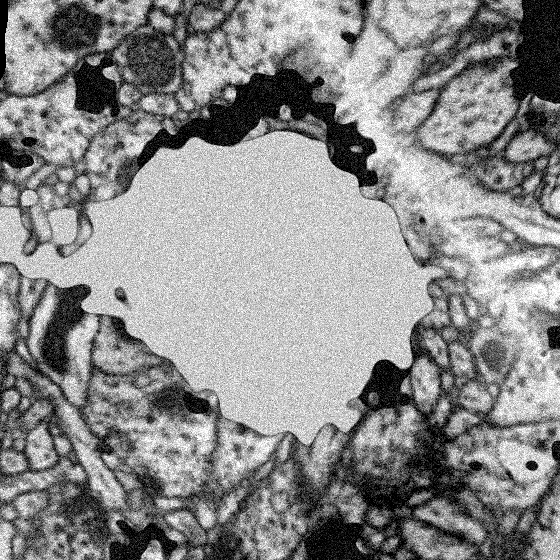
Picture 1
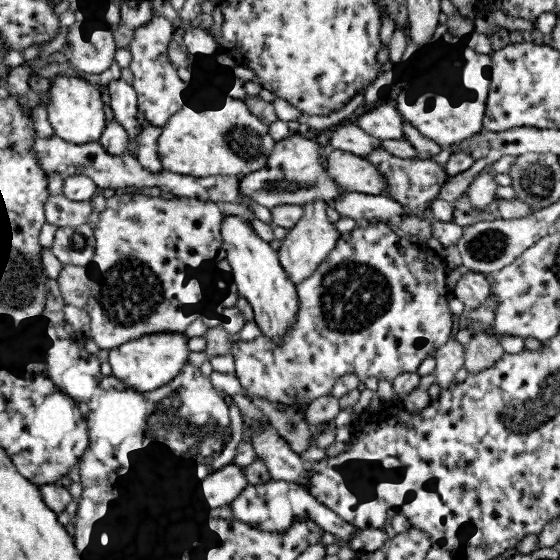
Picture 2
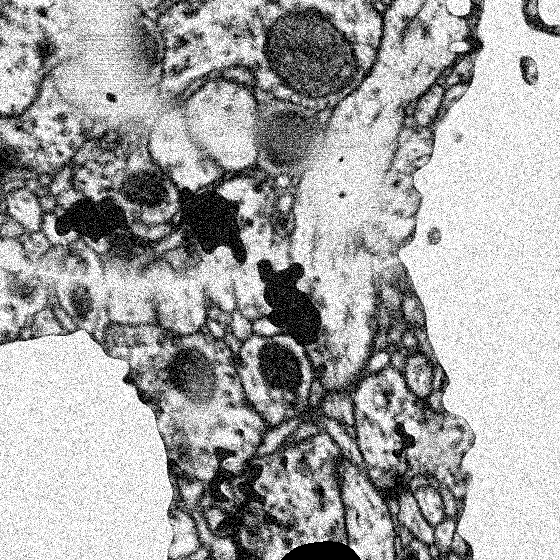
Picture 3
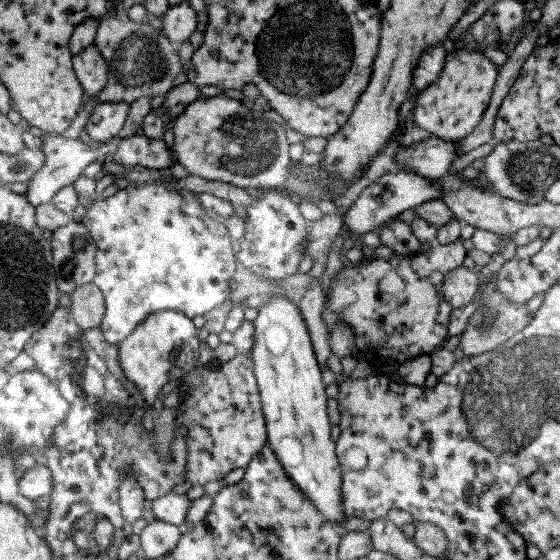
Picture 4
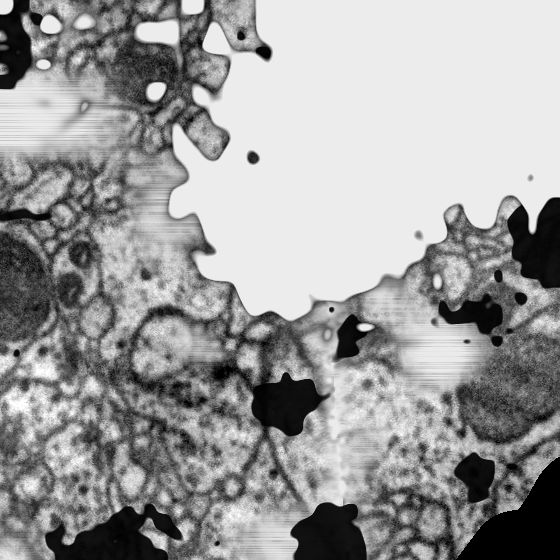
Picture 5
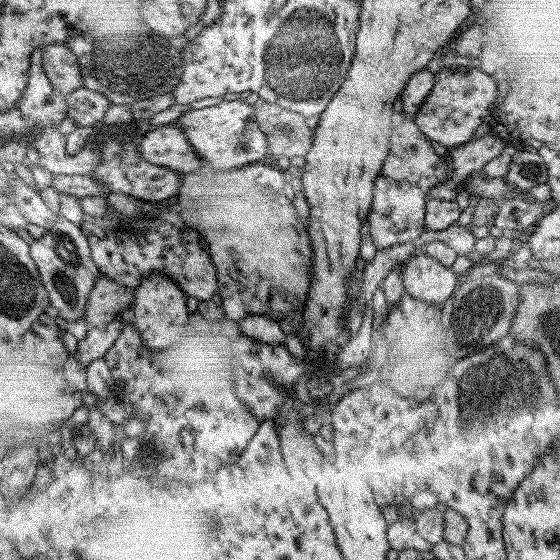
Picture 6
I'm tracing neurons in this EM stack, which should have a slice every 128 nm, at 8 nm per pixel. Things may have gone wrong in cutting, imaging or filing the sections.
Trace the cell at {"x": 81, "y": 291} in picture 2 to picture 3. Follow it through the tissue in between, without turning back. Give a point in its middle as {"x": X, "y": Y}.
{"x": 133, "y": 304}

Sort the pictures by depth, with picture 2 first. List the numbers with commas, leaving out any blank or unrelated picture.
2, 4, 5, 6, 3, 1

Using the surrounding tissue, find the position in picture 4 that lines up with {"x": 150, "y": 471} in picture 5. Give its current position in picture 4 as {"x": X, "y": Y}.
{"x": 148, "y": 461}

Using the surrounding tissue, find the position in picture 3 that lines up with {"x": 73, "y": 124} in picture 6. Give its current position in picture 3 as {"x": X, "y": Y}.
{"x": 88, "y": 136}

